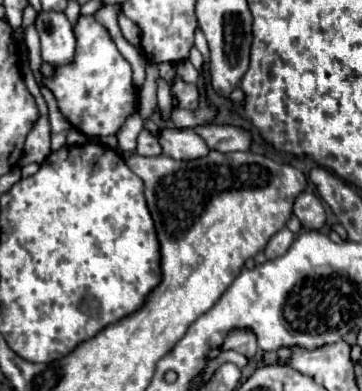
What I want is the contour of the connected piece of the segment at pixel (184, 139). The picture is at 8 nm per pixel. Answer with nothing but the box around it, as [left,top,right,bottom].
[160,129,210,161]

